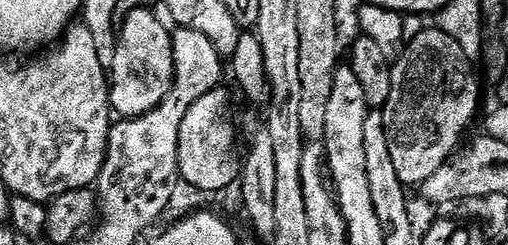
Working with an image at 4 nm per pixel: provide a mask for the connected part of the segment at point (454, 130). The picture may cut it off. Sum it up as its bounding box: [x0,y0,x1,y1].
[383,29,477,185]

